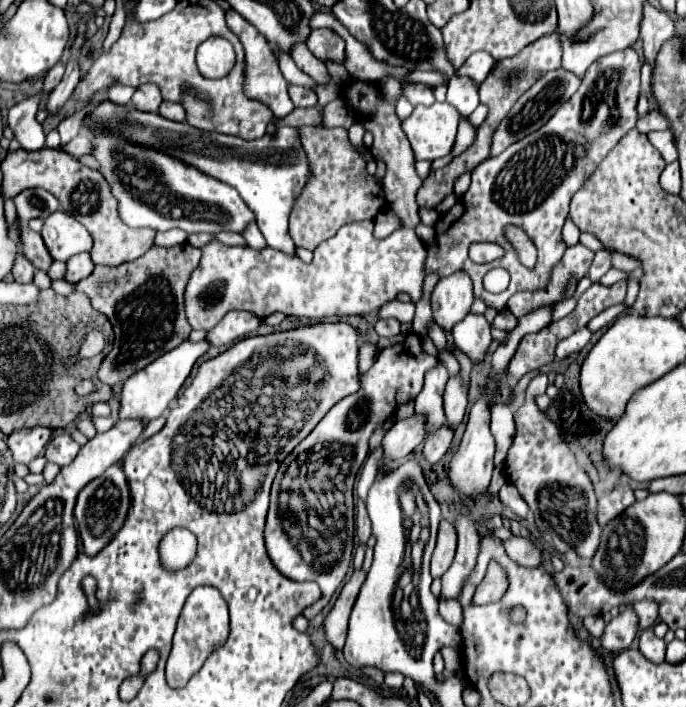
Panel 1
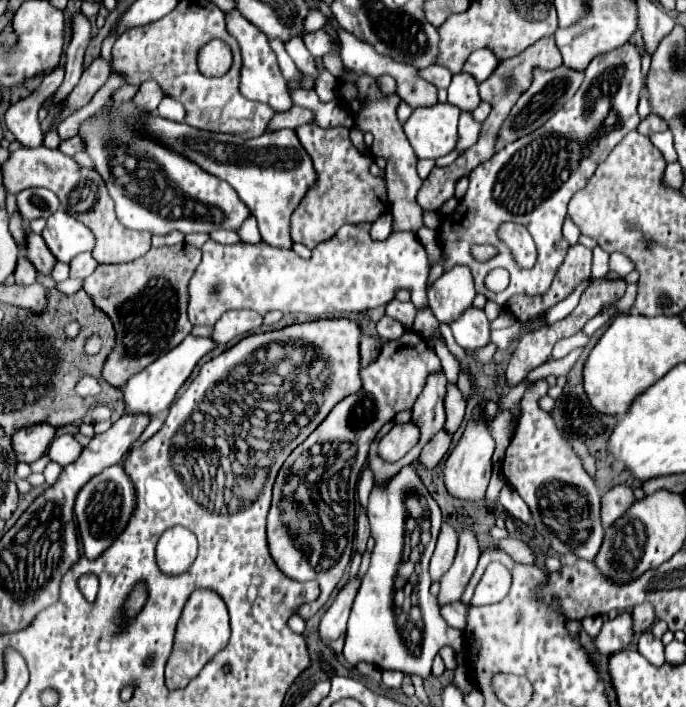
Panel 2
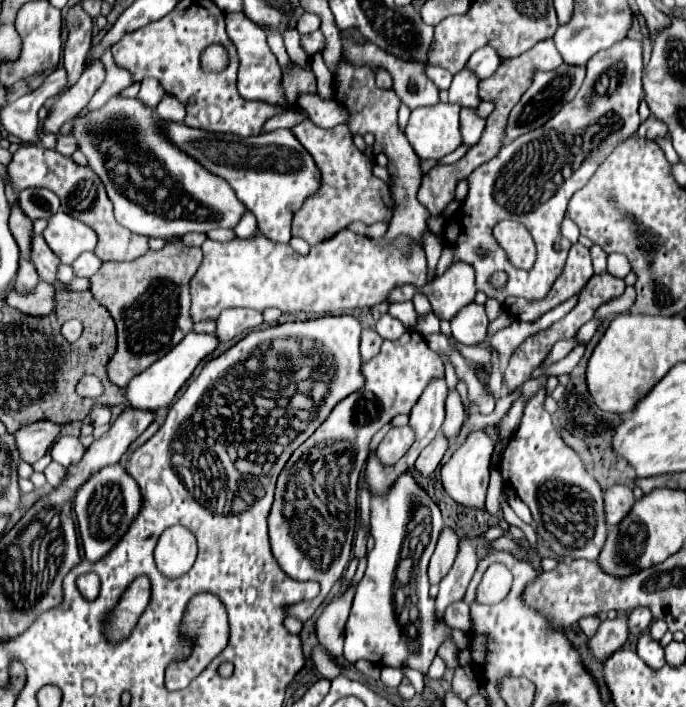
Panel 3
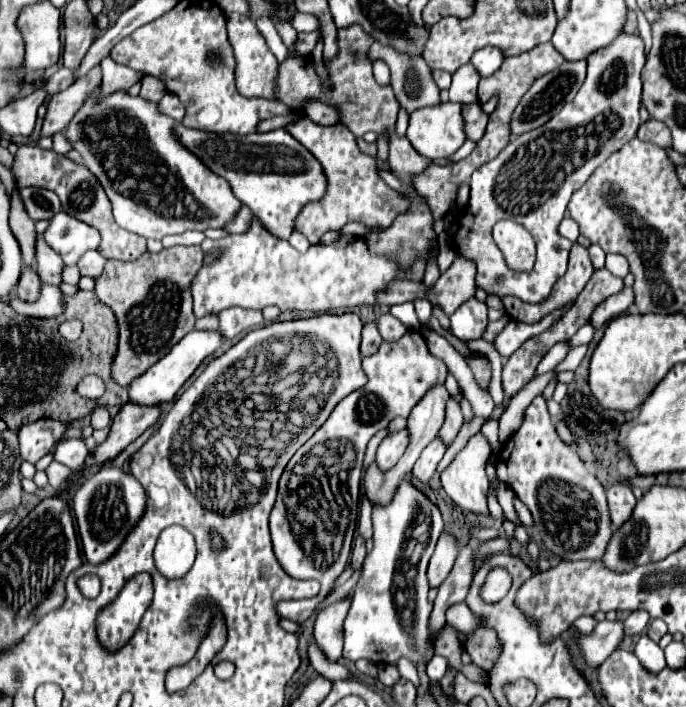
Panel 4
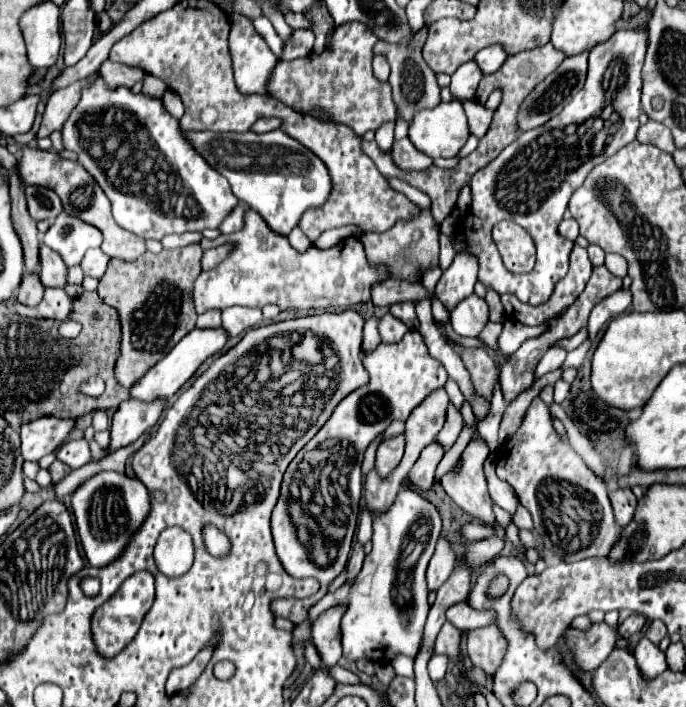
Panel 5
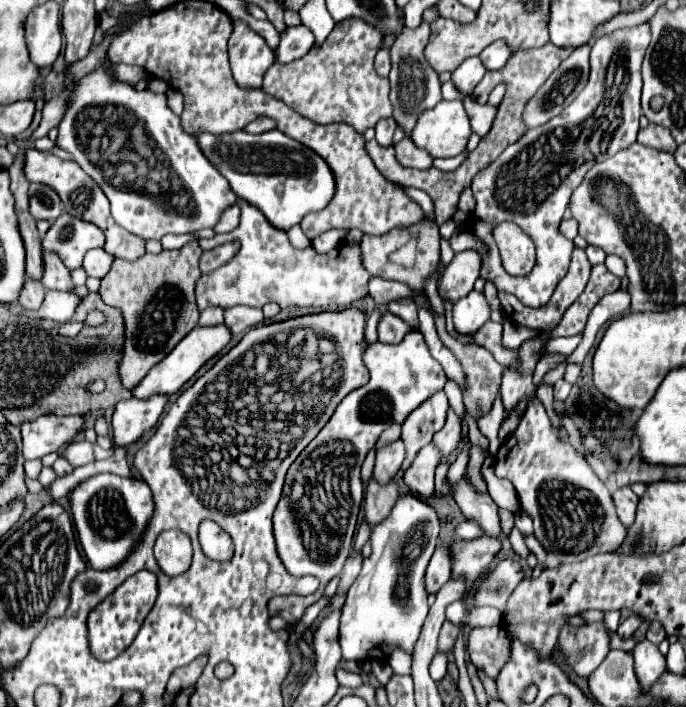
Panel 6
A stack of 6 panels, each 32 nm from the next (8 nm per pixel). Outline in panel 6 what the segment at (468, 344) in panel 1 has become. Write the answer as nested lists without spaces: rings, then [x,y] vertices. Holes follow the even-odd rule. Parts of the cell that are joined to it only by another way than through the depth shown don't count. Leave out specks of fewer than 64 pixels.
[[[472,290],[468,296],[460,298],[454,304],[452,322],[460,334],[476,332],[488,318],[490,318],[490,306],[484,294],[478,290]]]

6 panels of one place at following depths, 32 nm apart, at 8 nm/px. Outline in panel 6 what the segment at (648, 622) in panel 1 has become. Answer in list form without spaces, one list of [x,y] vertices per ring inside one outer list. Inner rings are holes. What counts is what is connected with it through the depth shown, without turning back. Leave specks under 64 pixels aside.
[[[630,616],[630,618],[626,618],[626,620],[618,626],[616,632],[618,632],[618,636],[622,636],[622,638],[626,640],[626,638],[630,638],[630,636],[640,628],[640,624],[642,624],[642,620],[640,620],[638,616]]]

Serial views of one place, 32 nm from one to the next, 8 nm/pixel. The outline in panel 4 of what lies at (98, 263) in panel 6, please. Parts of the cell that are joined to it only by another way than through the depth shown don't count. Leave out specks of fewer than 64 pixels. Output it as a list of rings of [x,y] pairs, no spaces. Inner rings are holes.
[[[88,250],[80,262],[78,262],[78,268],[82,272],[82,276],[100,276],[100,272],[104,272],[104,264],[106,264],[106,258],[100,256],[98,250]]]

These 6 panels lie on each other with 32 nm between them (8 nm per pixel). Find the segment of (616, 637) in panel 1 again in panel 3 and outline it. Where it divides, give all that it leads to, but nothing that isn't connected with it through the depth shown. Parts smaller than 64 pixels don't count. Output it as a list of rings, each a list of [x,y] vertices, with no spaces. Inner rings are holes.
[[[626,616],[614,618],[614,620],[604,620],[596,634],[586,640],[586,646],[590,650],[590,656],[594,660],[606,660],[612,652],[616,652],[628,638],[628,626],[626,626]]]

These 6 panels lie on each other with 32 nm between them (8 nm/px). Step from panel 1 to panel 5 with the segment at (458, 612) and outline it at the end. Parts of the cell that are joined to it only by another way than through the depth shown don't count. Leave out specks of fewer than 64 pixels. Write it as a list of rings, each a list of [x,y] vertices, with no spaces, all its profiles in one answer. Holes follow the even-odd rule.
[[[460,602],[446,610],[446,618],[460,630],[474,630],[474,628],[496,624],[496,610],[492,610],[492,608],[474,610],[466,602]]]

